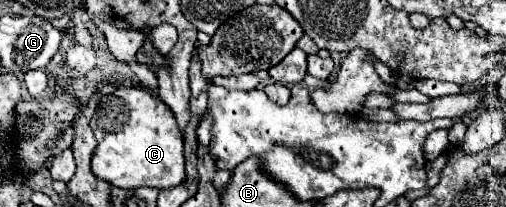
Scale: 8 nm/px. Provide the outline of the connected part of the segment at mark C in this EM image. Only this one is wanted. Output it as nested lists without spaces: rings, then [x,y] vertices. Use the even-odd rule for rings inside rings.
[[[118,87],[98,101],[90,129],[98,141],[92,155],[92,173],[120,189],[156,187],[170,189],[186,179],[184,139],[172,111],[150,91],[140,87]]]

